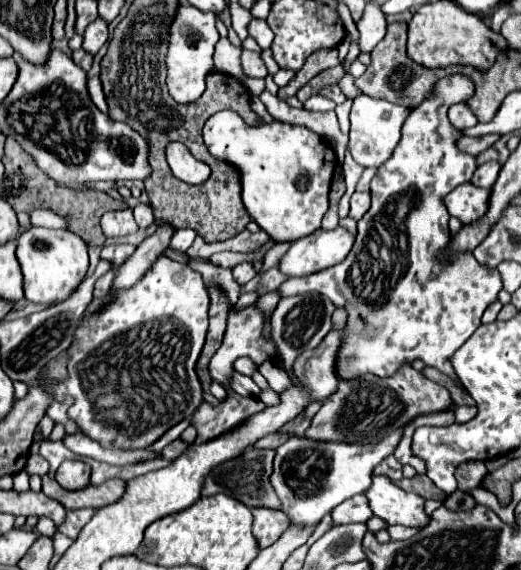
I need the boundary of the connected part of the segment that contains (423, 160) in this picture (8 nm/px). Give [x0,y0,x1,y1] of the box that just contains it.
[279,74,503,380]

